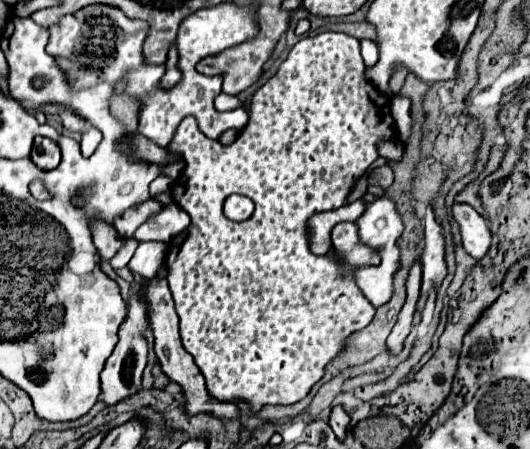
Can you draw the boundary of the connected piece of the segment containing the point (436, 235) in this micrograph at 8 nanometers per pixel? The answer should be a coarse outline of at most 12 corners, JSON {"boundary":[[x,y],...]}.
{"boundary":[[431,207],[425,215],[421,297],[445,277],[443,231]]}

